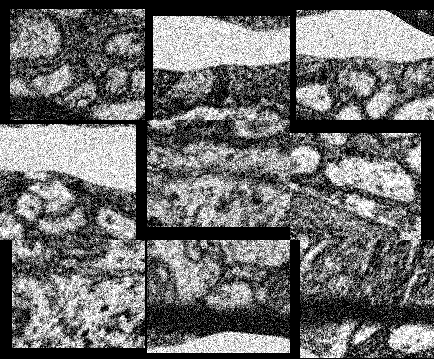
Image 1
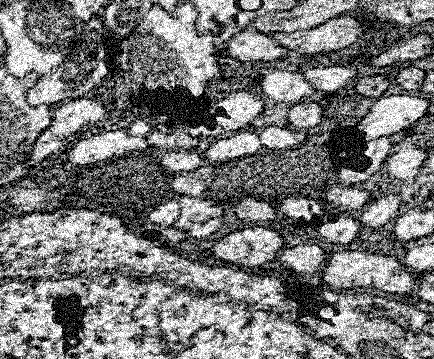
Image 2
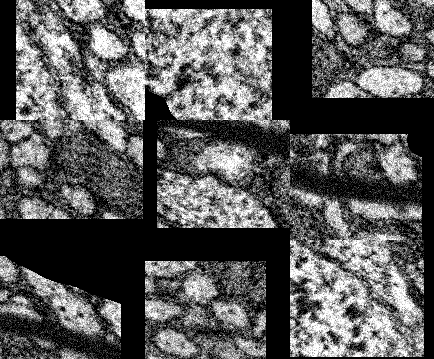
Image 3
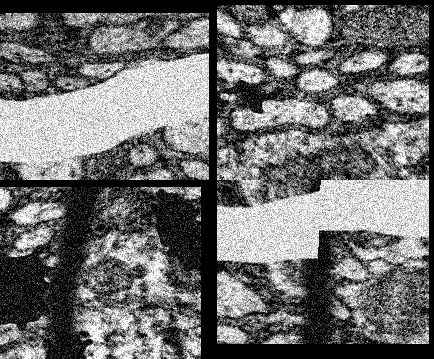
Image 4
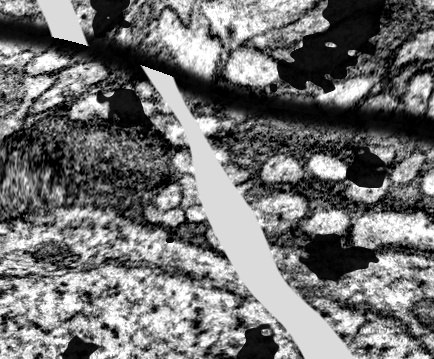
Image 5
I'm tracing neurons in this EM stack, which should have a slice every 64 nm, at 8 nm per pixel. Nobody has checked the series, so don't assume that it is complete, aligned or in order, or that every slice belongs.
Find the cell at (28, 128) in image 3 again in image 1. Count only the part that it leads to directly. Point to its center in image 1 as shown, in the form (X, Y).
(27, 205)

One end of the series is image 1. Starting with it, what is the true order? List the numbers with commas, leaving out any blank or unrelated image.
1, 4, 5, 2, 3

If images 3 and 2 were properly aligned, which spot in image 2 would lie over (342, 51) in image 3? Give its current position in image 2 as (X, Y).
(317, 139)

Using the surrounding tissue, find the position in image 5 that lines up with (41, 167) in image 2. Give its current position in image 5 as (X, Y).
(28, 124)

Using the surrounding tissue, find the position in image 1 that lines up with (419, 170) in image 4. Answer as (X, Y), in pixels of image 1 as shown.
(266, 185)

